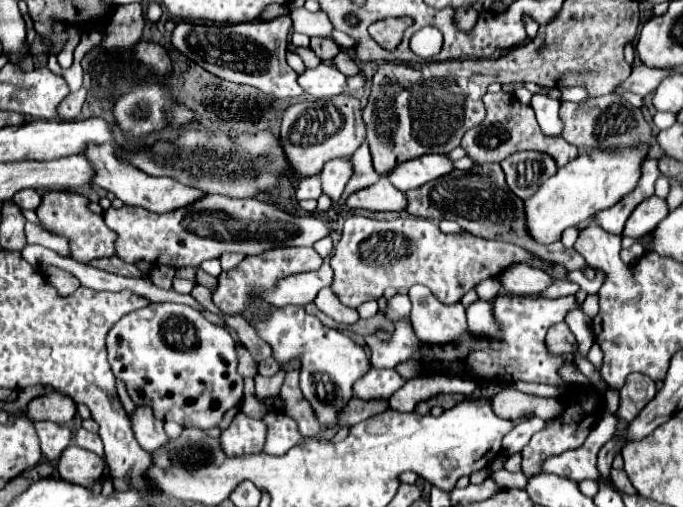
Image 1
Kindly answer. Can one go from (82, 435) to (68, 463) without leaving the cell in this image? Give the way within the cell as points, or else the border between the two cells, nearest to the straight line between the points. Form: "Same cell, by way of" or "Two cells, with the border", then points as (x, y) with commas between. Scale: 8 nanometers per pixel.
Two cells, with the border (72, 443), (76, 444), (78, 447), (81, 447), (82, 449), (87, 449), (88, 451), (91, 451), (92, 453), (95, 453), (96, 455), (103, 457)

